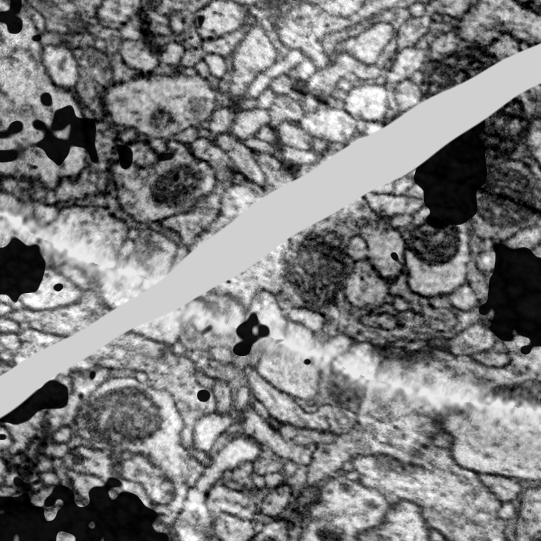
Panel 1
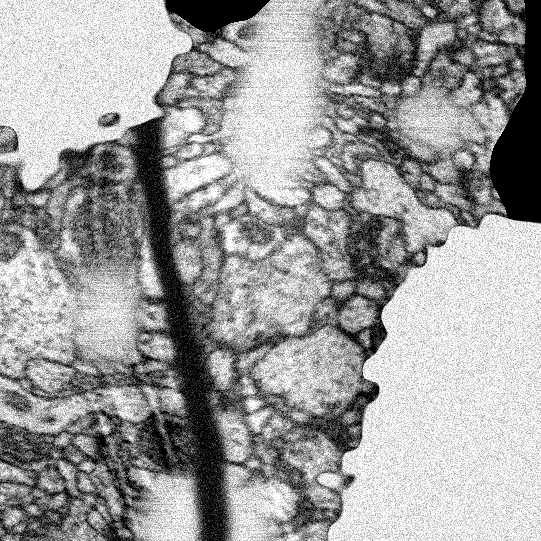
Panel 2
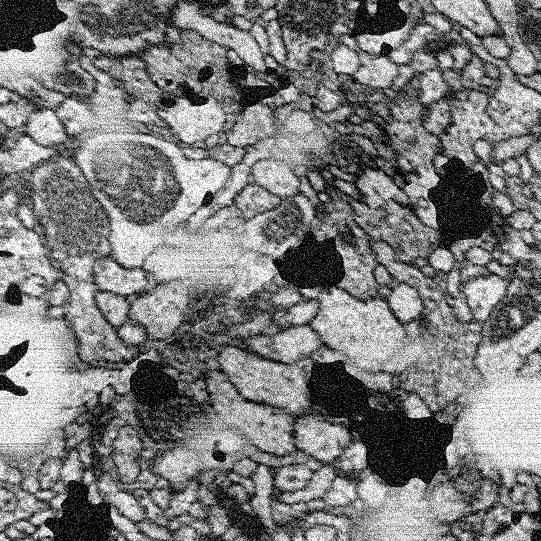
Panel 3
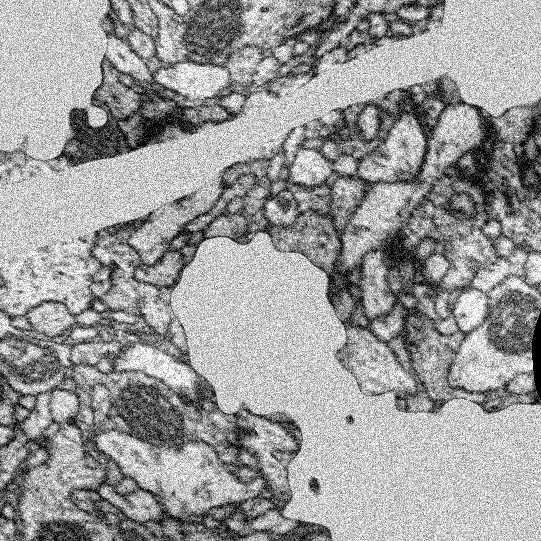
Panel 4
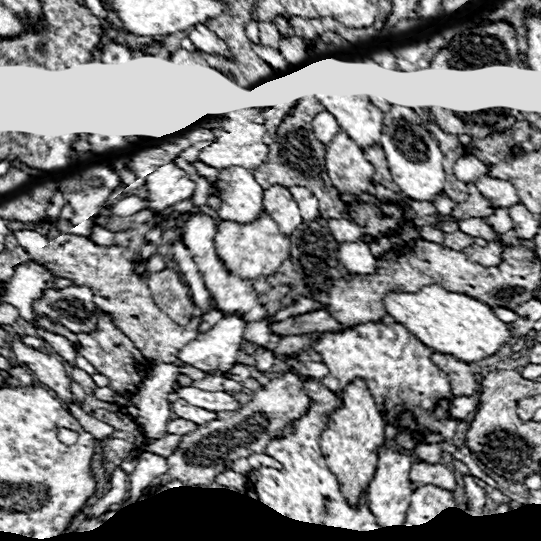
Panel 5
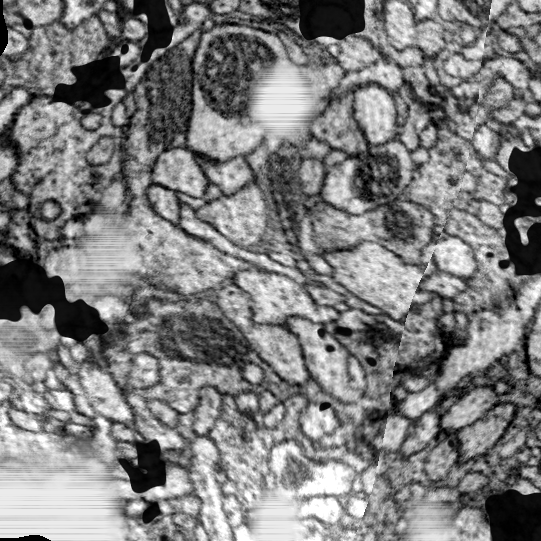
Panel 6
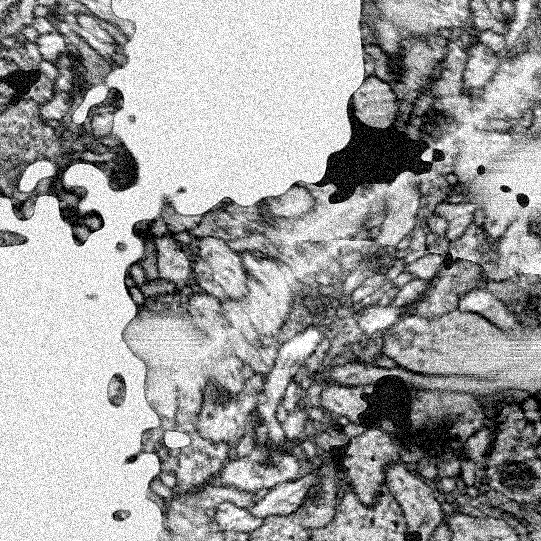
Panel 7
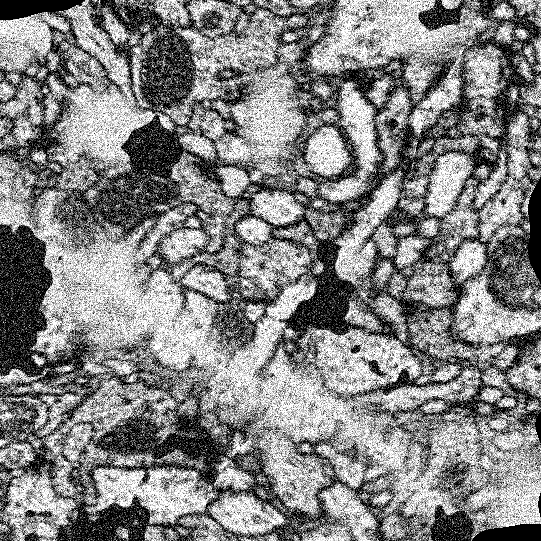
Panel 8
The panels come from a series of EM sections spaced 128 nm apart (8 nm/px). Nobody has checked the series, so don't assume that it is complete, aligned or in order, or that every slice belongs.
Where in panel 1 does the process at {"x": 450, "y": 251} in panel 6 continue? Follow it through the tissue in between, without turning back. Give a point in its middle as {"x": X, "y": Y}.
{"x": 438, "y": 254}

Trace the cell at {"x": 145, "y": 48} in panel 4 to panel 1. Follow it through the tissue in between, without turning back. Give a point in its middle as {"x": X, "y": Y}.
{"x": 222, "y": 15}

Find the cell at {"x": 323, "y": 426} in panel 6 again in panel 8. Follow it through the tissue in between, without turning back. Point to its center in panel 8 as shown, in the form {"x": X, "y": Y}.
{"x": 159, "y": 496}

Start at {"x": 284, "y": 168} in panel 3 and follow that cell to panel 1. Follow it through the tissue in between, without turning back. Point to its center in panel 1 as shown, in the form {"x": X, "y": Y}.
{"x": 386, "y": 247}

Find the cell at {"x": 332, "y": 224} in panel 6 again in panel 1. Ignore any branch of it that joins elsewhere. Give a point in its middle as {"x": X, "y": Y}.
{"x": 365, "y": 290}

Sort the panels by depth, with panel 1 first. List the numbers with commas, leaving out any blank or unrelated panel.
1, 5, 7, 8, 4, 2, 3, 6

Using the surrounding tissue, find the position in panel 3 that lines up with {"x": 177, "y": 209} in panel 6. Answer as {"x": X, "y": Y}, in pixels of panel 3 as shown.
{"x": 113, "y": 302}

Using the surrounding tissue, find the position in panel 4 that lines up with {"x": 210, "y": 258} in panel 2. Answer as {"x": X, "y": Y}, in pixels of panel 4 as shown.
{"x": 254, "y": 226}

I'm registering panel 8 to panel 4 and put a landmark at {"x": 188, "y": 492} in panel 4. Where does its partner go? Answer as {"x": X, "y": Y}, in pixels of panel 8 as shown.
{"x": 167, "y": 504}

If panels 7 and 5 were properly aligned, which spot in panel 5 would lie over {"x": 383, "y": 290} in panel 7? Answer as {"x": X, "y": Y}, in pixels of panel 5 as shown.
{"x": 368, "y": 242}

